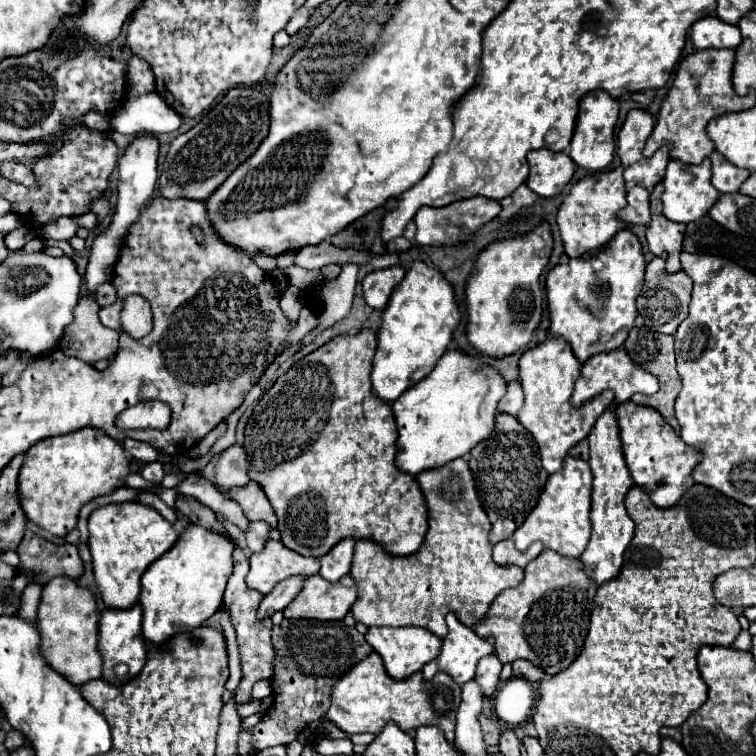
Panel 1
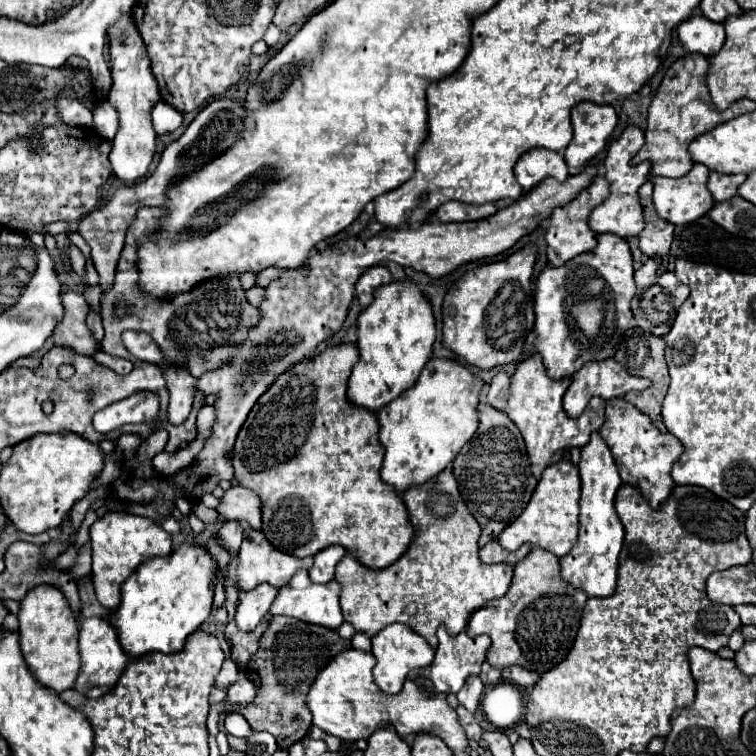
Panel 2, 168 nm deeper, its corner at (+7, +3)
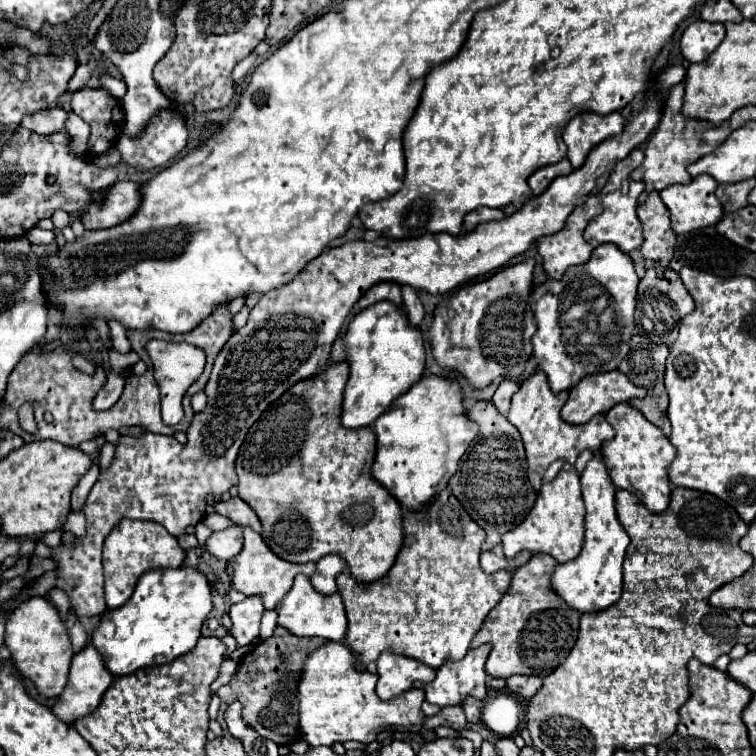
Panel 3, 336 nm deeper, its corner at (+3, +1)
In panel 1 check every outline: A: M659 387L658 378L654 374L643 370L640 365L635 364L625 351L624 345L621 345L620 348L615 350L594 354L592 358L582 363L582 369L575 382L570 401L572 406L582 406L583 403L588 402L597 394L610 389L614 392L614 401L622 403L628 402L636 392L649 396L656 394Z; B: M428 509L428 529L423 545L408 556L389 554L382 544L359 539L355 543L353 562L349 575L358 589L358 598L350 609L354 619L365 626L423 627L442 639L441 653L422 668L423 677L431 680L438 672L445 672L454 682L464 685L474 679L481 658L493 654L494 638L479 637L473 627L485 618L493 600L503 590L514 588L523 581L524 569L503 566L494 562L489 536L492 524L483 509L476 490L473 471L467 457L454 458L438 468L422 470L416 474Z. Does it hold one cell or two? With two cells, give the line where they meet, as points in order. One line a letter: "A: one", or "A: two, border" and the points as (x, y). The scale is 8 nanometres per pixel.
A: one
B: two, border (472, 627), (463, 623), (450, 611), (445, 617), (448, 631), (442, 639)

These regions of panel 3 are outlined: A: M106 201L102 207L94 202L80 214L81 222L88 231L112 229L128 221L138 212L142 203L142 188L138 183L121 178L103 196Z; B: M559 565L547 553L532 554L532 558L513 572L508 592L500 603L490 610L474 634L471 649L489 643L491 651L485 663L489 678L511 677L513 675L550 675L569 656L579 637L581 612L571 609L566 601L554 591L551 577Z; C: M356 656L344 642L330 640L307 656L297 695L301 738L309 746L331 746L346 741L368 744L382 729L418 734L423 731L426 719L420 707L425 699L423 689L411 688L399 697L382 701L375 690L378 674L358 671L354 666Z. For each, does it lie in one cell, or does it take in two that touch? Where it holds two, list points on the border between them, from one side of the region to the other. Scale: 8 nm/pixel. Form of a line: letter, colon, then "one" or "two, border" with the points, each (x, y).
A: one
B: one
C: one

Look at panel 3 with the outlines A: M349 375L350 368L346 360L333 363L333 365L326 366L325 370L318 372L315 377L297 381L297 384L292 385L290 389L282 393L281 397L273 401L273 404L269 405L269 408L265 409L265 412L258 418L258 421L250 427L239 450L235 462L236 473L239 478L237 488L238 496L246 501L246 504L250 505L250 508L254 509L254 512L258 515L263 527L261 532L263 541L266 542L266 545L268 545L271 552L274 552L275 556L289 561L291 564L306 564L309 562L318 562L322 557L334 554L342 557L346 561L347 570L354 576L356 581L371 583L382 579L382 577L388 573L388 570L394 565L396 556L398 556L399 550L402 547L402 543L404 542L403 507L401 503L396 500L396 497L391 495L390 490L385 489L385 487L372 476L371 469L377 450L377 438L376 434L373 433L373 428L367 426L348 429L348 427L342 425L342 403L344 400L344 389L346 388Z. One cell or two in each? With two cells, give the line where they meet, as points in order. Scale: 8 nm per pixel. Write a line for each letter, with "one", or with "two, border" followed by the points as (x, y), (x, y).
A: one

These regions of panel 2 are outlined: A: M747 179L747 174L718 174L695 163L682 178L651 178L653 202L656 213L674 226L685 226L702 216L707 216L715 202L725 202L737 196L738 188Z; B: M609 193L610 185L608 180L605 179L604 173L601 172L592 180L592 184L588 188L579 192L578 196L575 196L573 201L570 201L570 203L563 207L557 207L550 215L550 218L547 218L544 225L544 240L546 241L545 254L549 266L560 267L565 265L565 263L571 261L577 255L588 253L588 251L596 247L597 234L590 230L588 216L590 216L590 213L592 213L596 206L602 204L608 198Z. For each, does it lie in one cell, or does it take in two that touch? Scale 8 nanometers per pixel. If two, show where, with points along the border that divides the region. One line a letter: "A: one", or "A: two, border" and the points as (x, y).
A: two, border (710, 172), (706, 185), (715, 201)
B: one

